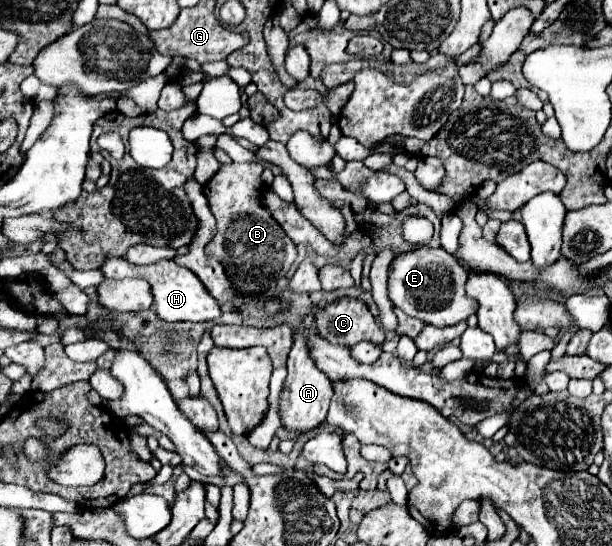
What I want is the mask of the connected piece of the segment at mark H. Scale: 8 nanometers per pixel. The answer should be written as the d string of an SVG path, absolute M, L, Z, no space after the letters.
M110 258L104 262L102 272L106 278L116 278L116 280L144 278L146 282L150 282L152 294L154 294L154 308L158 316L162 316L162 320L166 322L182 322L182 320L204 322L204 320L216 320L222 314L220 304L210 296L210 292L200 282L200 278L192 270L178 266L174 260L160 260L150 266L136 266L136 264L130 264L126 258Z

